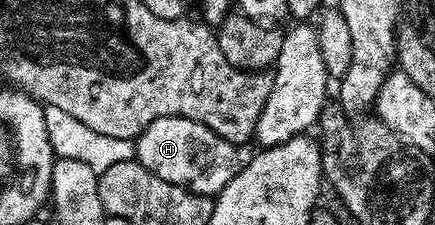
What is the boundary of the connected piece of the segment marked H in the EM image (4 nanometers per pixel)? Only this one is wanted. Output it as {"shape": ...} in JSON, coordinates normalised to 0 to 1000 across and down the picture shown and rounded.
{"shape":[[[363,520],[310,622],[313,716],[375,800],[425,827],[467,876],[497,876],[559,742],[543,636],[499,604],[476,556],[432,520]]]}

